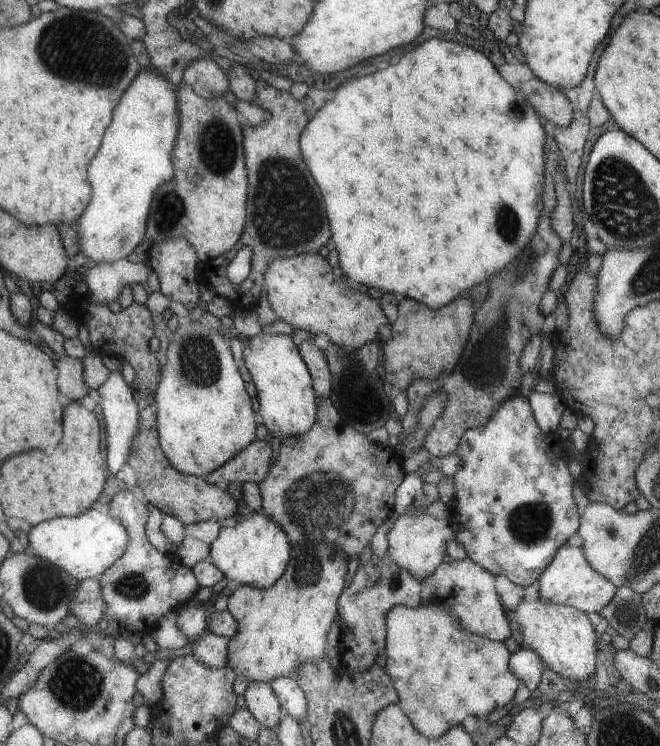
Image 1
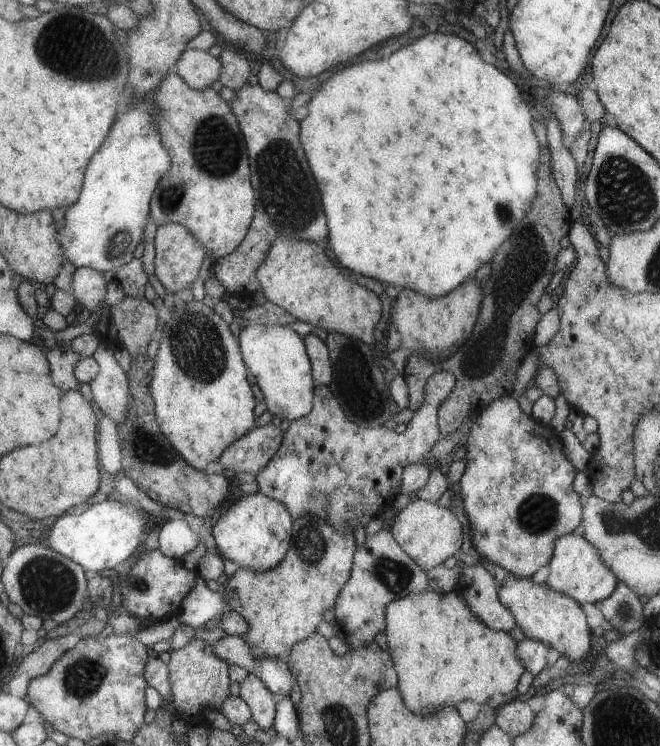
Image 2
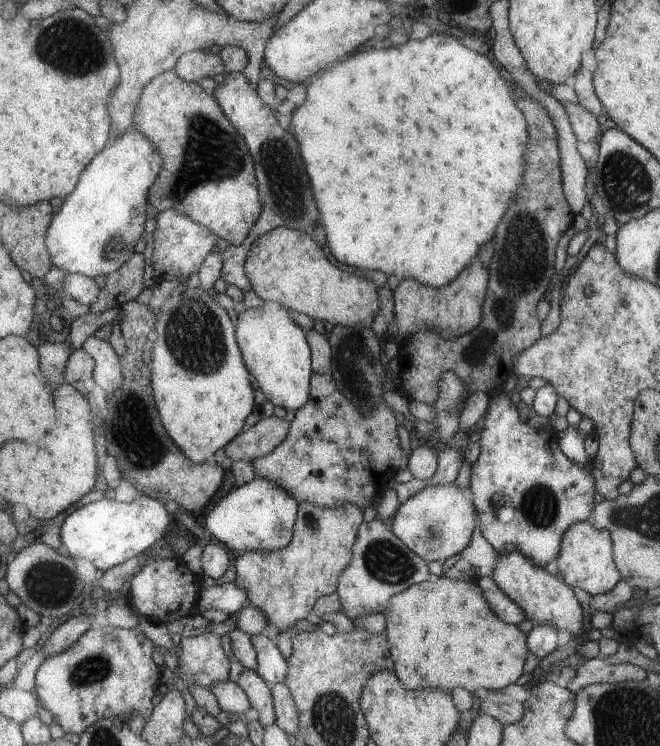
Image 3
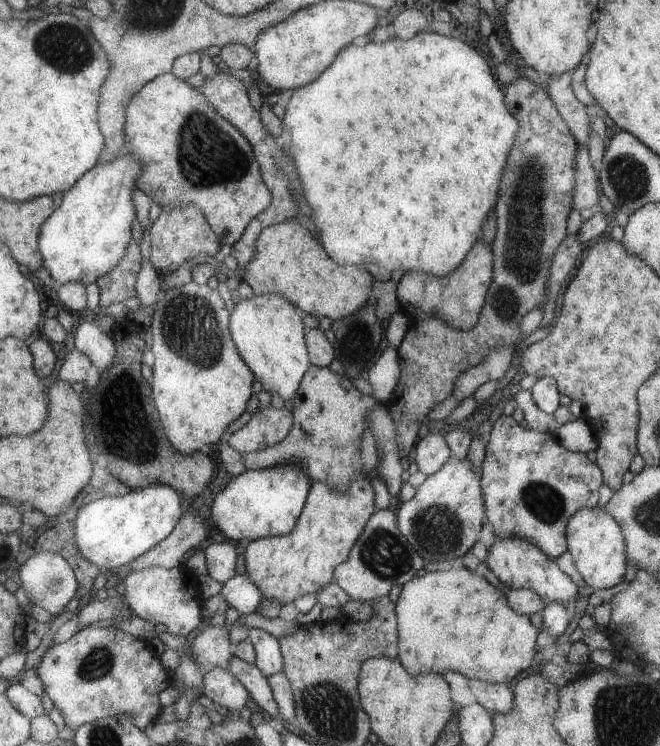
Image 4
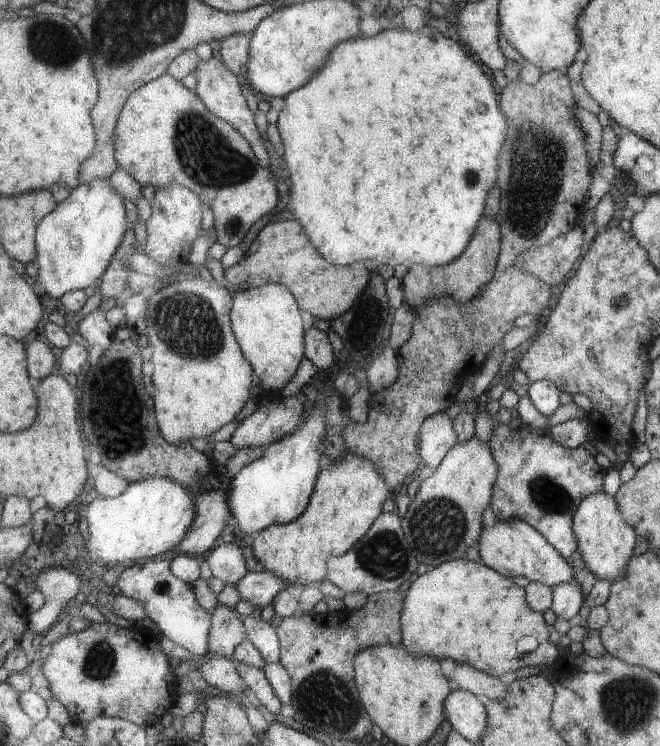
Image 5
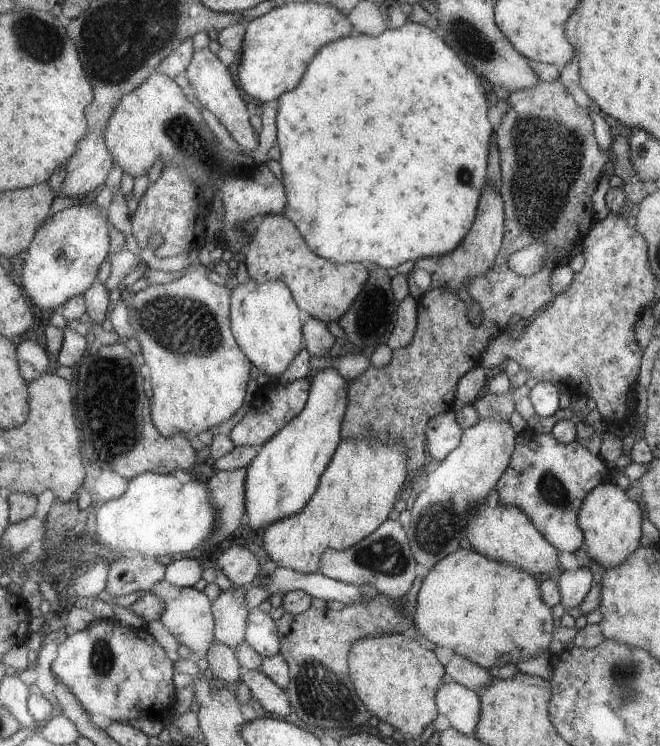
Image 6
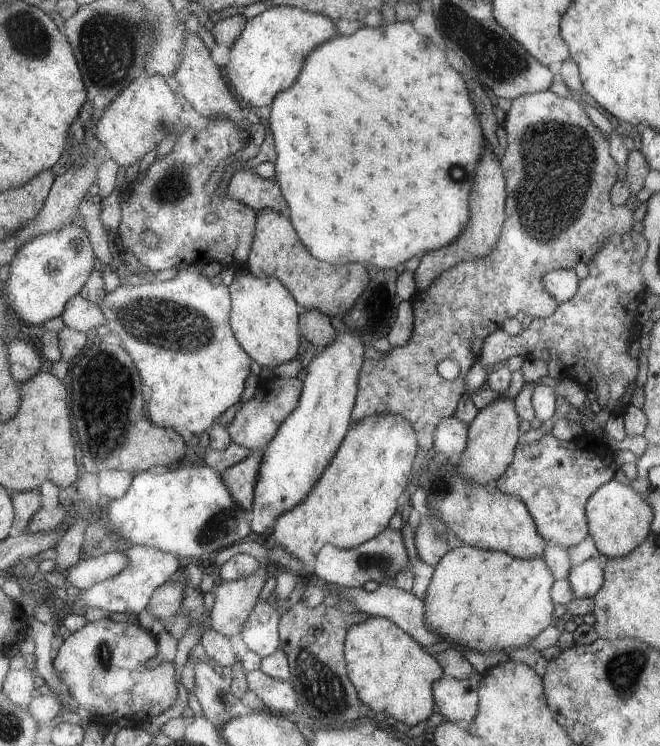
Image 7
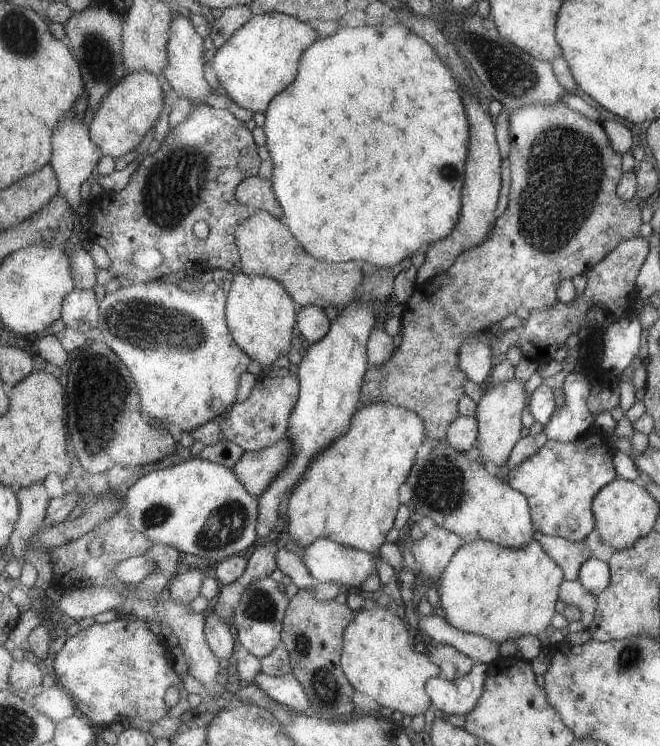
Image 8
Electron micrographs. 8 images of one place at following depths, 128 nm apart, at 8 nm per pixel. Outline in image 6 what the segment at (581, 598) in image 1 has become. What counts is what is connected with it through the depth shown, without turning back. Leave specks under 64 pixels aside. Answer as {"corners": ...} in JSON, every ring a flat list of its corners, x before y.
{"corners":[[607,482,591,489,583,498,577,520,589,558,599,562,604,569,615,568,625,561,640,545,641,511,639,506,633,500,629,500,625,491,616,484]]}

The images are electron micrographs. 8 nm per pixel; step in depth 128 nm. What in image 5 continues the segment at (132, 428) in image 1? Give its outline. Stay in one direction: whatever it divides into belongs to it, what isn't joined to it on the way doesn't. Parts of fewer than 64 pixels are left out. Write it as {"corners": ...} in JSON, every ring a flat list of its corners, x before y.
{"corners":[[104,306,93,309,79,321,77,326,77,339,85,339,91,346,98,345,101,352,109,348,110,336,112,334,109,324,105,322]]}

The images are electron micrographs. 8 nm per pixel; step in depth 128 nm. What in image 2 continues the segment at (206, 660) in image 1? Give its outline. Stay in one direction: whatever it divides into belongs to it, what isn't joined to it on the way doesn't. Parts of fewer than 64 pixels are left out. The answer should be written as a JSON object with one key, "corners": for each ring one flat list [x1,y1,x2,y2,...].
{"corners":[[227,635,214,643,216,655,227,664,233,664,245,669,248,674,258,675,256,658,250,652,250,647,243,637]]}

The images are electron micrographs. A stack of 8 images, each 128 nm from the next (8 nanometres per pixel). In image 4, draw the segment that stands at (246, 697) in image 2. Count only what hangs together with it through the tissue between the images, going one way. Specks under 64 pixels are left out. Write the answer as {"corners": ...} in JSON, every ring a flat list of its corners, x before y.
{"corners":[[239,658,227,662,227,671,245,687,248,696,264,713,265,717,278,718,278,703,275,702,269,679,254,664,247,664]]}

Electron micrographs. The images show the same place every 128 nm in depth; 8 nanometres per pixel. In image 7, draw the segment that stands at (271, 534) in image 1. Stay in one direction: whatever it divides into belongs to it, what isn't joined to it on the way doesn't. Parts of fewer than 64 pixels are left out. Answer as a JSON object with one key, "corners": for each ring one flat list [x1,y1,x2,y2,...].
{"corners":[[344,330,344,332,336,334,333,343,321,350,315,350,309,364,305,364,307,376,302,382,298,405,295,406,294,411,286,418,286,421,279,426,274,438,263,450,264,454,257,472,250,506,252,511,250,530,253,533,265,533,267,528,274,526,281,514,298,505,310,493,314,483,321,477,323,470,330,463,330,459,334,457,338,447,342,445,343,438,349,432,352,422,352,410,358,394,358,378,362,363,365,361,363,358,364,350,357,332,345,332]]}

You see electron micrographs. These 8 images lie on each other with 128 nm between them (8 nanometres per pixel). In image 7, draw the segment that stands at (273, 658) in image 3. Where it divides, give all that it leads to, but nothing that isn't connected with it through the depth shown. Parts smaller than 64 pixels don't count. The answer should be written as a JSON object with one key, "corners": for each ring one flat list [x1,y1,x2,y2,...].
{"corners":[[274,598,266,602,258,601,250,611,240,631,241,640,250,652,257,654,262,660,275,653,280,644,278,638,278,622,280,620,276,608,279,607]]}

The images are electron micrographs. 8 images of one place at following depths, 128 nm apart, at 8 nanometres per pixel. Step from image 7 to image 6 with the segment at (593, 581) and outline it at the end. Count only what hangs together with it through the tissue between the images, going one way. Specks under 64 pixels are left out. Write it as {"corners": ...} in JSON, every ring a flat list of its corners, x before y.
{"corners":[[577,568,573,572,562,570,555,579,558,583,559,600,561,600,559,604,563,606,564,612,579,606,593,586,593,576,589,568]]}

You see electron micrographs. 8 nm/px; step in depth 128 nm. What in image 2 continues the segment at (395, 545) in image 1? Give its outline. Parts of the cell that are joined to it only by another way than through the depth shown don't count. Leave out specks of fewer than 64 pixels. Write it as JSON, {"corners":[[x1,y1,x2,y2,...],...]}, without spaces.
{"corners":[[414,499,397,512,387,530,398,542,398,546,427,571,441,565,448,557,455,556,463,540,463,526,457,516,448,507,439,506,437,501,422,499]]}

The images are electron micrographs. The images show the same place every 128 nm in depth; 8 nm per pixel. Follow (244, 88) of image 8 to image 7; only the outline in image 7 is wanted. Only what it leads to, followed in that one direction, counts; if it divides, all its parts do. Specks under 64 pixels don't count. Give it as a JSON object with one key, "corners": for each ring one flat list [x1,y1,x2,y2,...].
{"corners":[[272,7,247,20,242,34,229,48,229,62,223,66,228,86,235,97,252,108,270,106,283,90,294,85,309,53,337,35,333,21,294,7]]}

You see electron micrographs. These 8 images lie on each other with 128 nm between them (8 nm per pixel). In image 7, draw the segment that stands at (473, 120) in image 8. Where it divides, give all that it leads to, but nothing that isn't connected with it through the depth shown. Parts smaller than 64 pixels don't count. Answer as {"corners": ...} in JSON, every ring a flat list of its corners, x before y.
{"corners":[[482,148,482,157,474,169,473,185,469,193,469,221,465,229,445,247,434,249,423,254,419,266,414,271,414,284,418,290,427,289,436,277,440,277,447,269,458,265,460,261,477,261,491,251,498,241,503,222,503,200,505,199,506,182,499,168,499,160,491,148]]}

